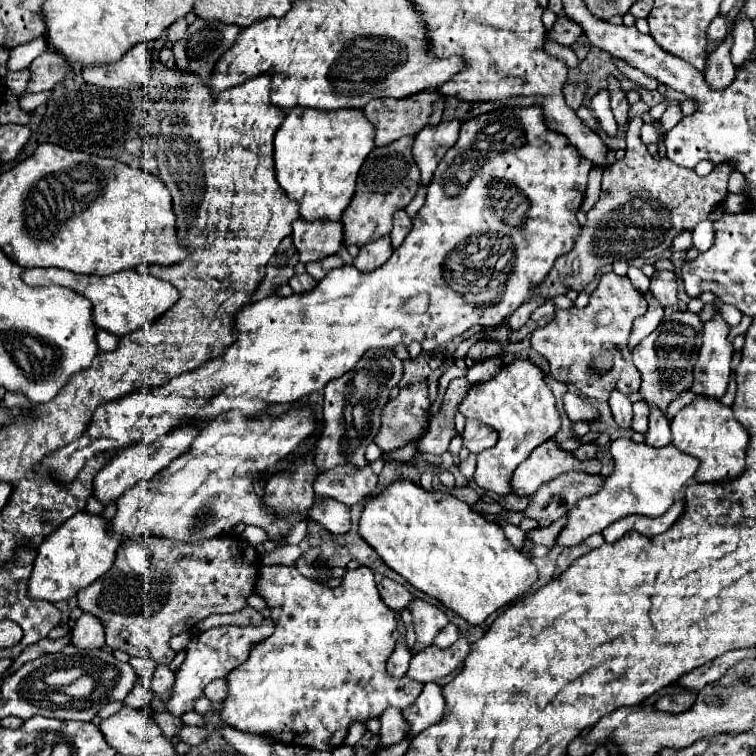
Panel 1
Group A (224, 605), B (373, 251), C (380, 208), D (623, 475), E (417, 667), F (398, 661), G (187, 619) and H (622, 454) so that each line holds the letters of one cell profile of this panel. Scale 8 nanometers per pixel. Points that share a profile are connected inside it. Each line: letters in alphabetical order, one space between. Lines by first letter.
A G
B
C
D H
E
F

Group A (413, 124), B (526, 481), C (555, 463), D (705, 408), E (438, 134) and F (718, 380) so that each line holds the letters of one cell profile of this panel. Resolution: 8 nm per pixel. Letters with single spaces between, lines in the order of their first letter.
A
B C
D
E
F

